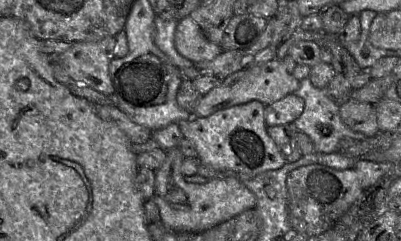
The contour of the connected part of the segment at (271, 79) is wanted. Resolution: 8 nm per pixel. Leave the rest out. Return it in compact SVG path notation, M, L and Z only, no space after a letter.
M273 58L257 66L248 66L221 79L214 88L202 95L193 111L193 117L207 117L216 111L257 100L265 106L272 104L299 87L296 79L283 66L280 59Z

